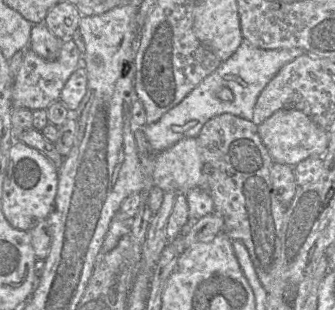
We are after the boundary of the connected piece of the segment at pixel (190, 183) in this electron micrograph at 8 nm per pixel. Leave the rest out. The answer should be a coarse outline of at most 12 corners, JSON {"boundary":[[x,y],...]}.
{"boundary":[[196,138],[156,154],[154,186],[207,189]]}

